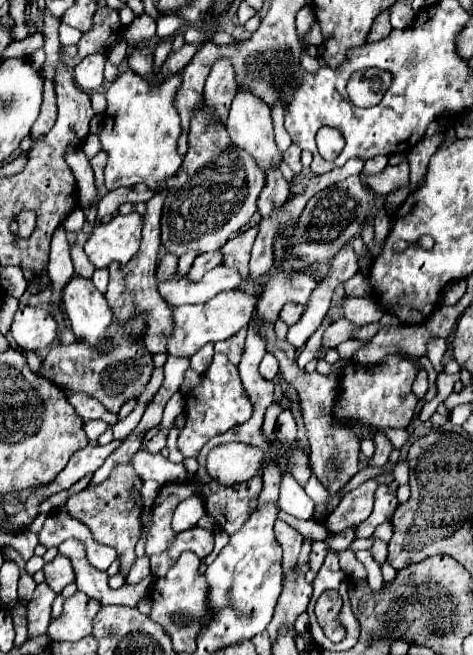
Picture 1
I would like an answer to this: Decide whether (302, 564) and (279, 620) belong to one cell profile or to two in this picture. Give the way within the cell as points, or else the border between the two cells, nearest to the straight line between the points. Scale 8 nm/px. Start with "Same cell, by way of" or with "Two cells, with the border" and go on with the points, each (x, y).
Same cell, by way of (297, 595)

